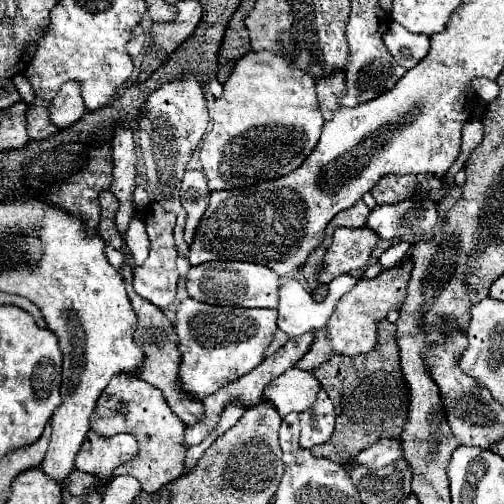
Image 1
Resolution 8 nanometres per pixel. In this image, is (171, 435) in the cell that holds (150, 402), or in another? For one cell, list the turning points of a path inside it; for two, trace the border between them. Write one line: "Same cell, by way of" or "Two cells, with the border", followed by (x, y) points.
Same cell, by way of (164, 428)

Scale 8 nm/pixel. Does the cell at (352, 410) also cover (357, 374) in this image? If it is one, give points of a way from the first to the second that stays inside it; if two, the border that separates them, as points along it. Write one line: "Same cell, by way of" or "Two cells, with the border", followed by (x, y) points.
Same cell, by way of (346, 391)

